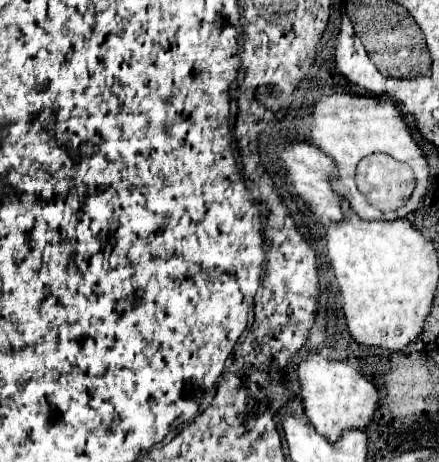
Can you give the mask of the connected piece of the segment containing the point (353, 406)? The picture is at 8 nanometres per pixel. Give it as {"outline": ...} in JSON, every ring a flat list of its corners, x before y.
{"outline":[[308,353,308,357,298,365,298,377,304,393,306,415,328,443,336,443,344,431,366,429,380,407,378,389,346,361,326,361,320,353]]}

